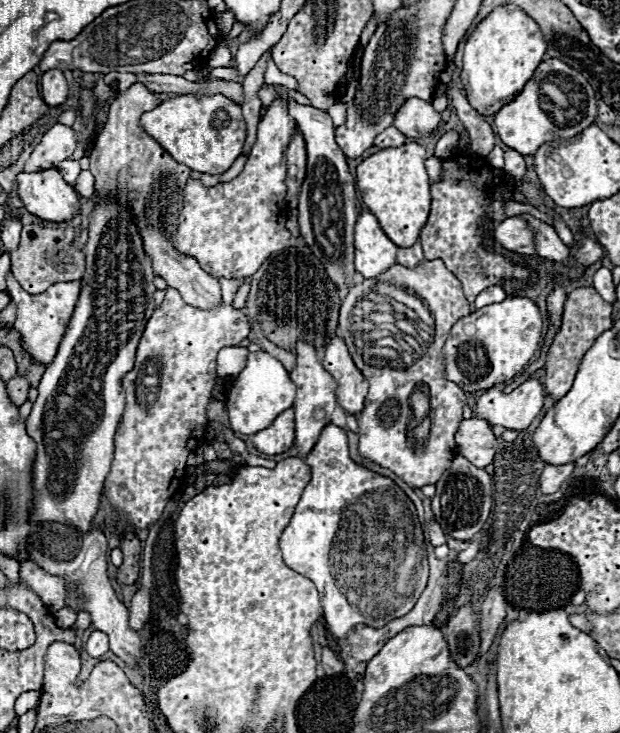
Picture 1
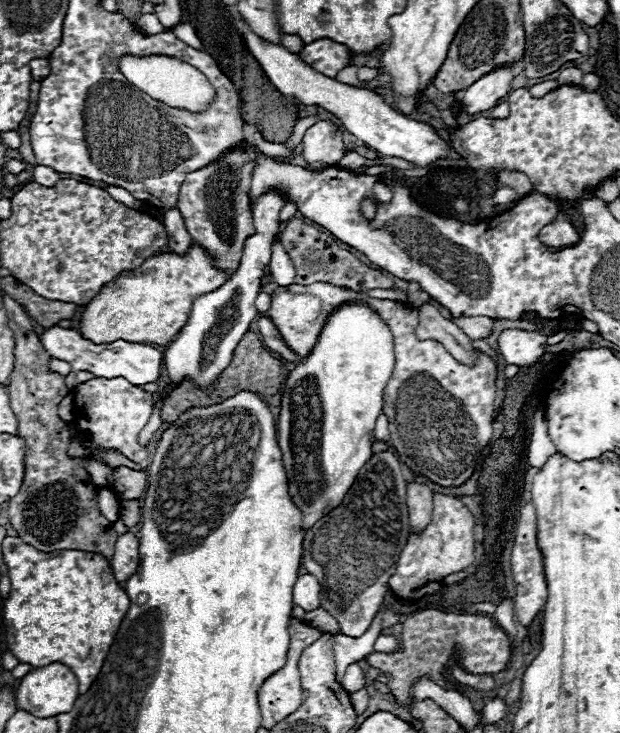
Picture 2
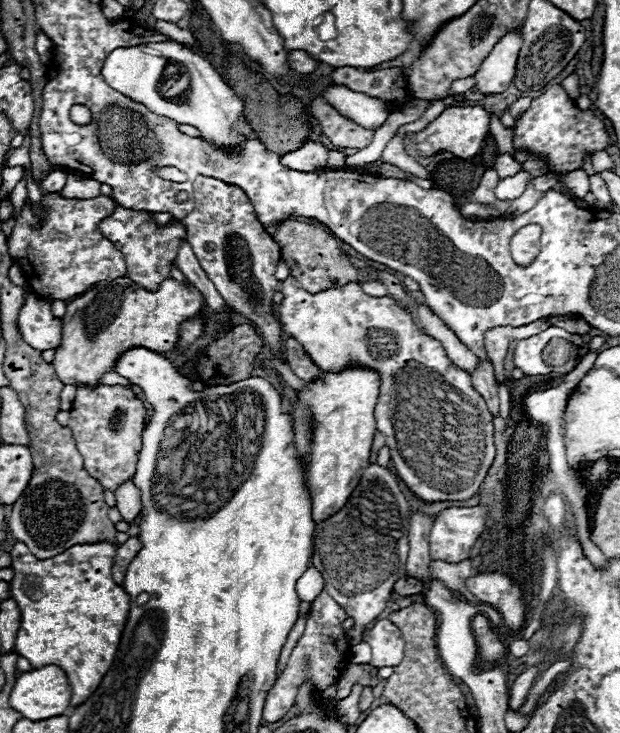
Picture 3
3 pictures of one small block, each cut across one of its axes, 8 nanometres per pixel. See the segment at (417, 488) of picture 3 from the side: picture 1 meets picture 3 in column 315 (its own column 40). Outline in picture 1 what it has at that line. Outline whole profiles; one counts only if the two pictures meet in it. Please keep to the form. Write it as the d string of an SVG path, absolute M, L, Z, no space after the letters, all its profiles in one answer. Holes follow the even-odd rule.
M6 274L6 292L10 298L16 302L16 322L14 330L22 334L22 346L24 350L40 364L50 364L54 360L54 354L58 352L58 346L68 330L70 324L70 314L74 314L74 302L78 302L78 290L80 290L80 280L74 282L62 282L62 284L52 284L46 292L42 294L28 294L22 290L22 286L12 278L12 274Z

